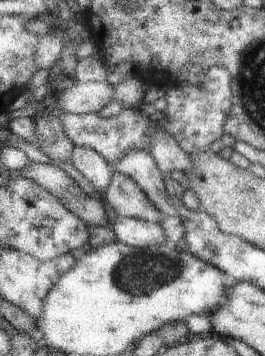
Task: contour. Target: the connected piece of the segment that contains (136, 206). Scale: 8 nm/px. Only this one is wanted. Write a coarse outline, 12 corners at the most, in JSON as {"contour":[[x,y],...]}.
{"contour":[[116,173],[104,202],[118,215],[161,224],[166,214]]}

